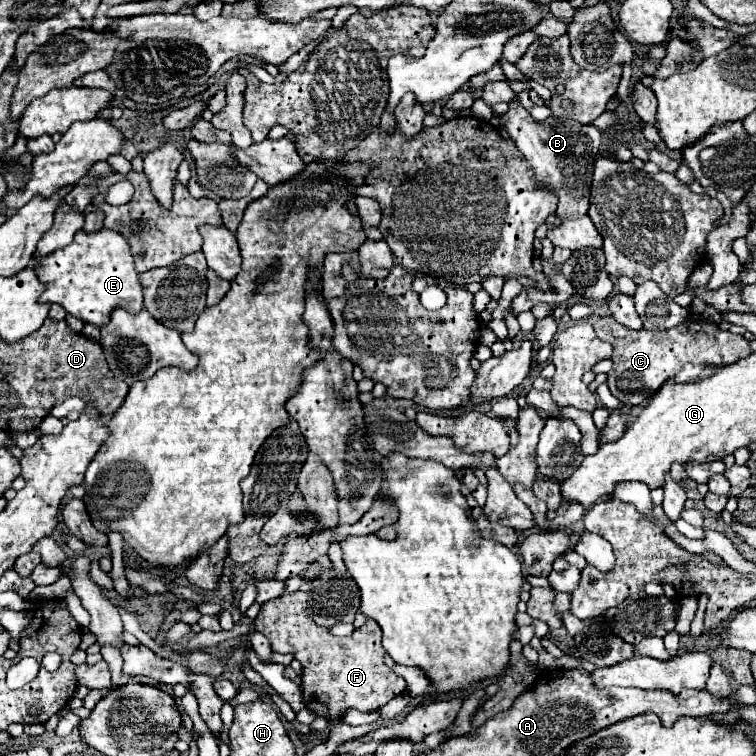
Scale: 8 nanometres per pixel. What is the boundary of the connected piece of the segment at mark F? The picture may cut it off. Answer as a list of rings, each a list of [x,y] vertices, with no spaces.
[[[296,590],[292,594],[268,600],[268,602],[262,604],[262,610],[260,610],[258,618],[254,620],[254,626],[256,626],[258,632],[262,632],[270,640],[274,652],[292,654],[296,660],[300,660],[300,664],[302,664],[302,698],[304,698],[304,704],[306,704],[308,710],[312,710],[312,712],[328,718],[328,722],[332,722],[332,720],[340,718],[348,708],[358,708],[358,710],[368,710],[368,712],[378,710],[378,706],[388,704],[392,698],[406,690],[407,683],[404,678],[394,674],[384,664],[384,654],[386,652],[380,644],[382,630],[374,620],[366,620],[366,624],[356,628],[350,636],[338,638],[328,628],[318,626],[312,620],[312,616],[302,616],[300,606],[310,606],[310,592]]]

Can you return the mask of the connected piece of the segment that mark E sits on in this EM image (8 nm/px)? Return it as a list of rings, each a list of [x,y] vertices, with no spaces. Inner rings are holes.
[[[102,228],[92,234],[80,230],[72,244],[46,256],[34,270],[38,280],[46,286],[40,300],[60,304],[68,314],[84,324],[94,324],[98,328],[106,326],[114,308],[124,308],[130,314],[142,310],[142,284],[134,268],[130,246],[114,230]]]

